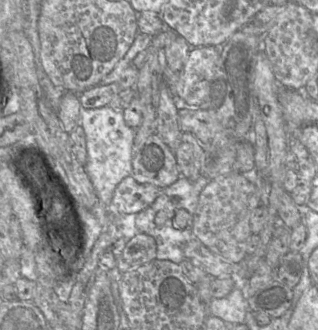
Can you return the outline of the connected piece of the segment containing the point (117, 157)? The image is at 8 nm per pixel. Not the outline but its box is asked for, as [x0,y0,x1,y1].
[80,106,135,209]

